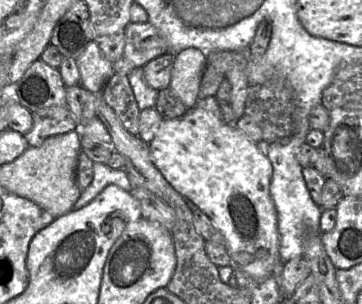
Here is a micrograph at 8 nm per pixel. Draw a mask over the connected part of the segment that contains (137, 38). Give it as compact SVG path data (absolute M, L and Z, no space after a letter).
M149 22L127 25L123 57L134 67L143 67L147 62L166 53L168 51L164 39Z

